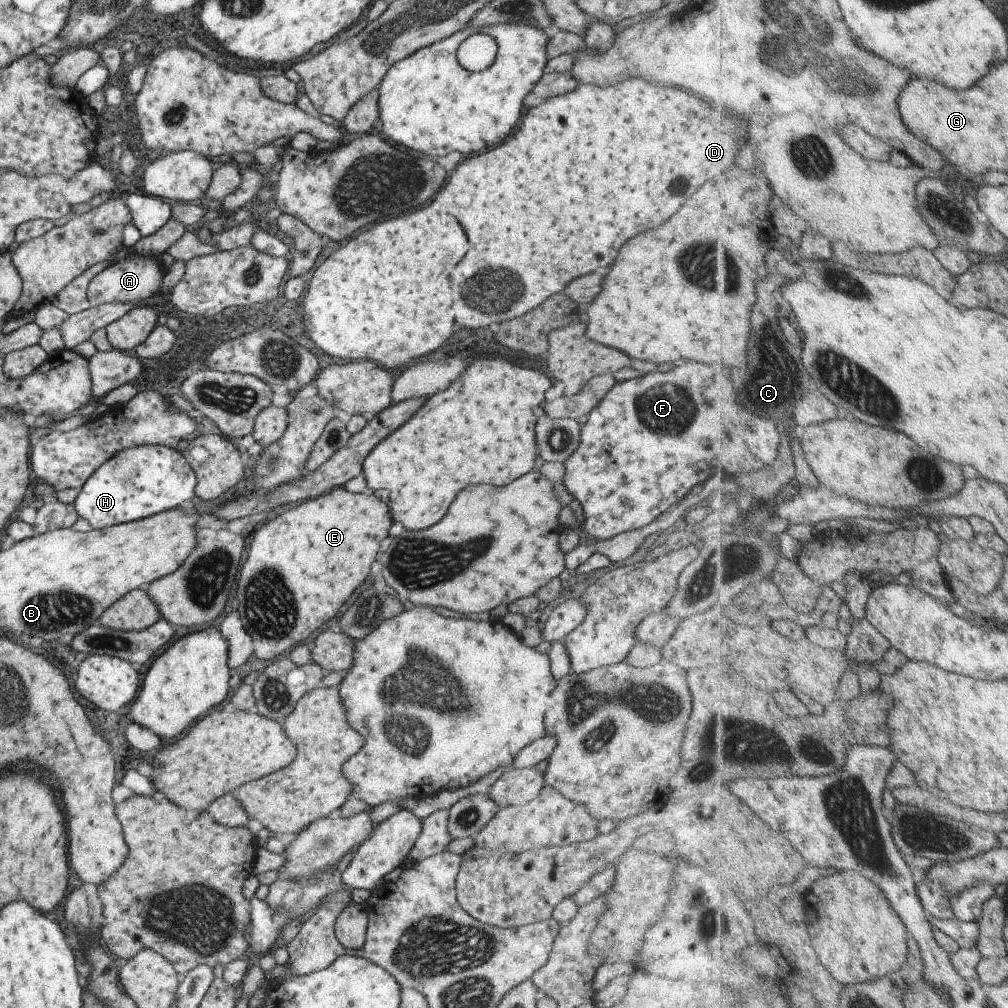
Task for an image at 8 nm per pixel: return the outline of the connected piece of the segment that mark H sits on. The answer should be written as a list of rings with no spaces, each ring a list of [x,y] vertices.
[[[157,445],[134,446],[116,452],[110,459],[102,462],[80,486],[72,505],[76,515],[85,518],[91,528],[102,529],[179,507],[183,500],[190,500],[193,496],[195,485],[196,476],[180,449]]]

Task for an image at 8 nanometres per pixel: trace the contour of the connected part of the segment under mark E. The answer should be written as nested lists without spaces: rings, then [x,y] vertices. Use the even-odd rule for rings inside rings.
[[[337,487],[332,488],[331,490],[328,490],[327,492],[324,492],[322,495],[316,496],[312,499],[305,499],[302,502],[297,502],[294,505],[289,505],[288,507],[285,507],[284,511],[282,513],[279,513],[275,518],[268,520],[265,524],[258,525],[257,530],[253,534],[253,539],[251,540],[251,543],[249,544],[249,548],[247,548],[247,552],[245,552],[245,560],[243,560],[243,564],[241,564],[241,568],[238,568],[238,575],[237,575],[237,588],[235,588],[235,600],[237,600],[237,612],[239,612],[239,620],[241,620],[241,624],[243,624],[243,628],[245,628],[245,632],[251,636],[251,640],[253,640],[253,654],[257,656],[257,658],[261,658],[261,660],[267,660],[272,658],[279,658],[281,656],[284,656],[285,654],[289,653],[289,650],[293,649],[293,646],[295,644],[301,644],[311,632],[315,632],[323,622],[327,622],[327,620],[331,620],[339,612],[339,608],[343,606],[343,602],[351,596],[351,592],[357,588],[357,586],[361,586],[361,582],[367,578],[367,574],[369,574],[369,566],[371,566],[371,562],[375,560],[375,554],[379,552],[379,540],[383,540],[387,536],[387,528],[389,528],[389,518],[385,516],[387,514],[387,508],[385,508],[385,504],[383,504],[383,495],[377,494],[377,496],[381,496],[381,500],[379,498],[375,498],[375,493],[359,493],[359,494],[353,494],[350,493],[348,490],[345,490],[345,487]]]

